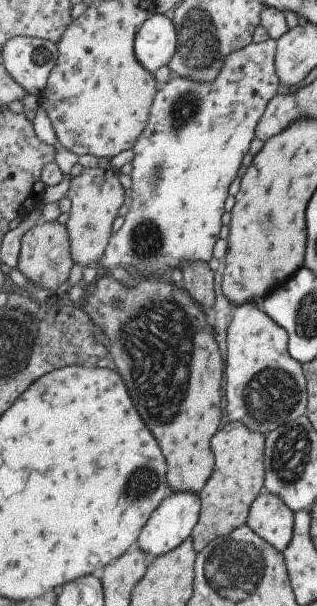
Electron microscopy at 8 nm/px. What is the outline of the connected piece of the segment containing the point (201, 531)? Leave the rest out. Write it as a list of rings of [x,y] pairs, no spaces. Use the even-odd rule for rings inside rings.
[[[227,424],[215,435],[214,468],[215,478],[206,482],[207,490],[201,490],[201,513],[198,526],[192,534],[195,551],[204,550],[207,544],[218,537],[227,537],[239,526],[245,525],[249,518],[250,506],[263,491],[264,484],[264,438],[265,436],[249,432],[243,424]]]

